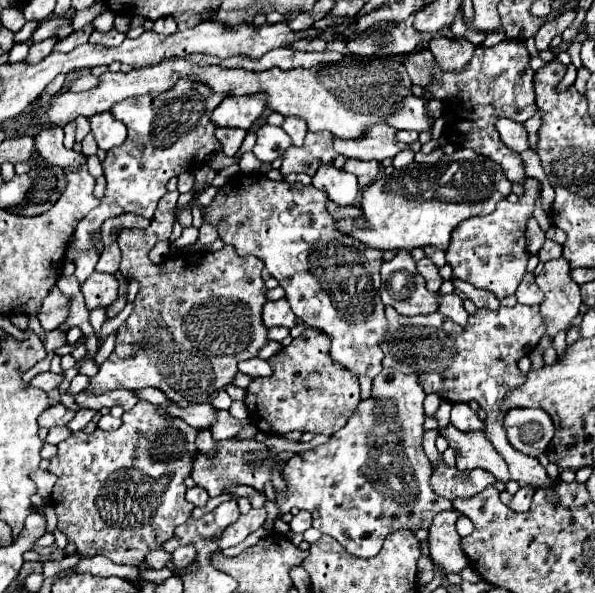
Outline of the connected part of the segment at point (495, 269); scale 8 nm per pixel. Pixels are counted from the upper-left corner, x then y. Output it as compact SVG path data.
M527 178L525 182L525 194L519 198L519 202L511 204L509 200L501 200L493 214L471 218L459 224L451 236L451 244L447 248L447 262L453 268L453 276L471 282L475 288L483 288L493 292L499 300L511 296L519 280L525 274L527 268L527 240L525 240L525 222L531 216L531 208L539 196L539 180Z

